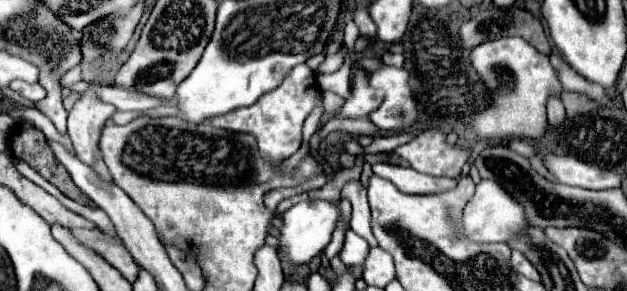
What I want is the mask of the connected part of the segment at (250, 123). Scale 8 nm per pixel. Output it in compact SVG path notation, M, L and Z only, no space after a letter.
M300 64L284 78L284 82L276 90L264 94L250 108L238 108L236 112L214 118L212 126L224 128L228 132L252 134L258 142L258 150L260 150L260 156L264 158L264 162L280 164L300 148L302 124L308 118L308 114L316 108L318 98L320 98L320 88L316 84L312 70L306 64Z

